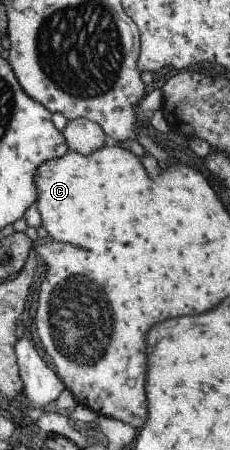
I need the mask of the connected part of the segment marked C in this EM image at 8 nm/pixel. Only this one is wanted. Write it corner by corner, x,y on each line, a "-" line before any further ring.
109,143
96,148
87,156
68,149
68,153
62,157
45,161
36,170
36,207
41,215
42,226
52,239
82,249
107,250
108,243
103,243
100,237
102,235
110,237
116,223
120,223
120,227
122,227
122,229
118,227
116,241
132,241
132,229
128,229
128,227
140,225
140,221
144,221
144,211
146,211
146,201
148,201
148,181
150,181
150,177
142,166
140,157
128,149

